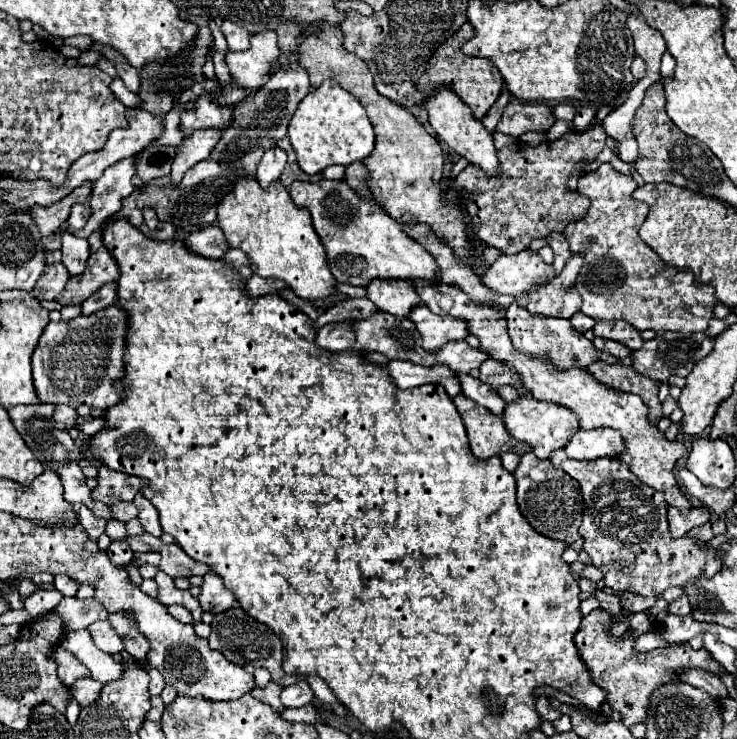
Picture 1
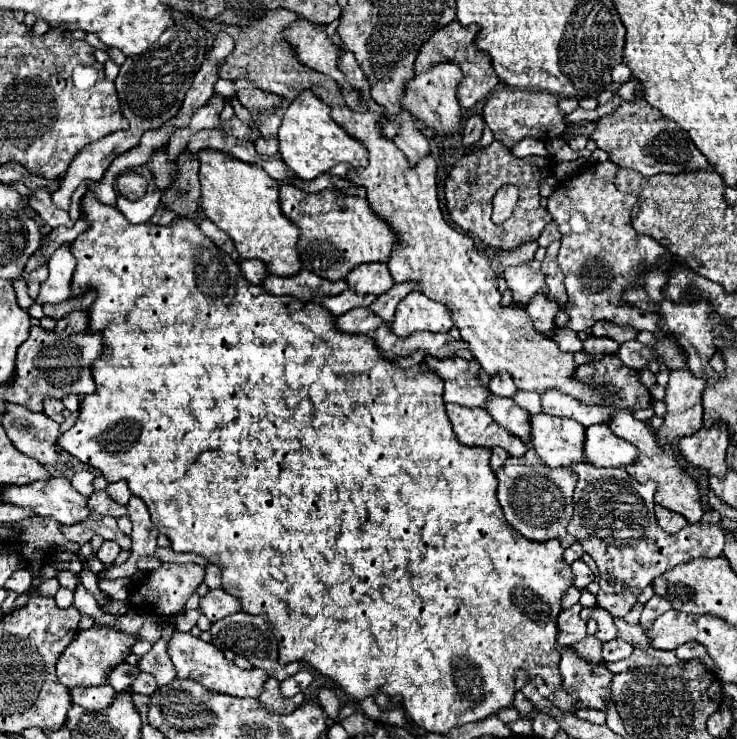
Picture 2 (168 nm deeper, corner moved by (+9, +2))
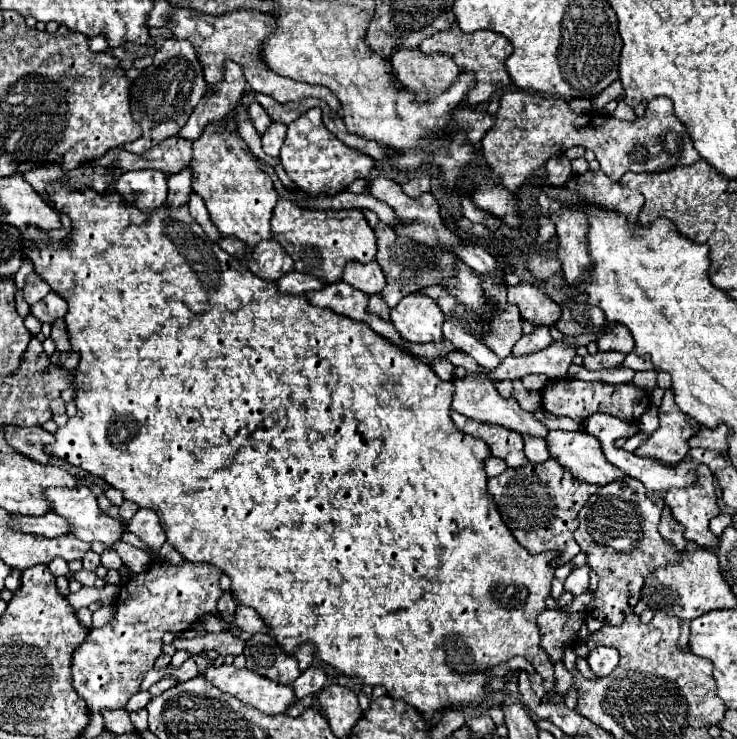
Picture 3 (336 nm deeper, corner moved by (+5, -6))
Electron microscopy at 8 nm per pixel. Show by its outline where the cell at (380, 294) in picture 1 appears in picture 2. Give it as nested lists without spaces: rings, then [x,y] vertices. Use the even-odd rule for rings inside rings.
[[[361,264],[347,276],[347,284],[357,294],[381,296],[393,288],[393,278],[387,264]]]

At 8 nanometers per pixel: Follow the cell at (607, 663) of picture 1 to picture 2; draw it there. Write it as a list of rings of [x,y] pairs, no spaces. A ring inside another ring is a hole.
[[[565,646],[561,650],[559,672],[563,676],[562,689],[554,694],[550,694],[549,700],[551,700],[553,706],[561,708],[563,712],[569,712],[574,707],[576,709],[589,708],[607,712],[607,702],[611,700],[609,684],[613,682],[613,676],[615,676],[613,672],[609,672],[607,662],[589,662],[585,658],[579,658],[579,654],[573,650],[573,646]]]

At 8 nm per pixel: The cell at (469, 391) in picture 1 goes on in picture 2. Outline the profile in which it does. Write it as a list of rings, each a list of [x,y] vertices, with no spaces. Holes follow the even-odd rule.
[[[489,392],[489,404],[485,404],[485,410],[493,416],[497,424],[501,424],[505,430],[519,436],[525,444],[529,440],[529,412],[519,408],[513,398],[501,398],[493,396]]]

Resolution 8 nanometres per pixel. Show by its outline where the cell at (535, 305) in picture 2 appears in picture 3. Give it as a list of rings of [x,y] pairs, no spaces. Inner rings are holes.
[[[537,326],[533,334],[525,334],[515,346],[513,346],[513,356],[525,356],[525,354],[533,354],[539,352],[541,348],[547,348],[551,344],[551,334],[547,326]]]

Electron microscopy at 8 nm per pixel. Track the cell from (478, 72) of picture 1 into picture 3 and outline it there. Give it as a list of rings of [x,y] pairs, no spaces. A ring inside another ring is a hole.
[[[453,24],[451,28],[447,28],[443,32],[437,32],[437,34],[429,36],[429,38],[425,38],[421,42],[421,50],[425,54],[435,54],[435,52],[447,54],[447,56],[453,58],[453,62],[463,72],[473,72],[477,76],[477,86],[467,96],[467,102],[469,104],[481,104],[481,102],[489,100],[495,90],[505,88],[505,86],[511,84],[511,78],[509,78],[509,74],[505,70],[505,60],[511,56],[513,46],[501,34],[495,34],[495,32],[489,32],[489,30],[479,30],[479,32],[465,34],[457,24]]]

